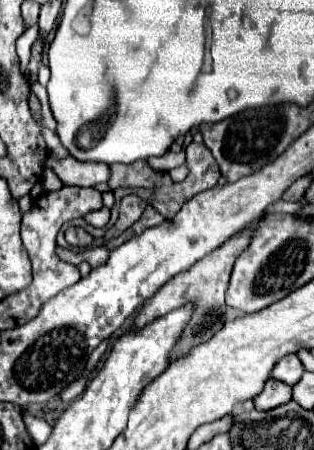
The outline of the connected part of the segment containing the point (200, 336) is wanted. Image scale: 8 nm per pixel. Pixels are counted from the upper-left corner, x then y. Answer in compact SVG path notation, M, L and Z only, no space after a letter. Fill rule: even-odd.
M242 231L234 237L230 237L222 247L218 247L218 251L212 251L210 255L206 255L206 259L200 259L198 263L194 263L194 267L190 267L190 271L184 271L182 275L176 275L174 279L170 279L170 283L166 283L166 287L162 287L162 291L158 291L158 295L154 295L154 299L150 299L144 305L144 309L138 313L134 325L142 327L148 321L152 321L152 319L156 319L156 317L160 317L160 315L164 315L172 309L182 307L188 301L192 301L194 303L194 315L192 315L178 347L174 349L172 359L178 359L178 357L186 355L186 351L190 347L208 341L226 321L228 307L224 303L224 293L226 293L226 287L228 287L230 271L232 271L232 265L234 265L236 257L240 255L240 251L246 249L246 243L250 241L250 235L252 235L252 231Z

